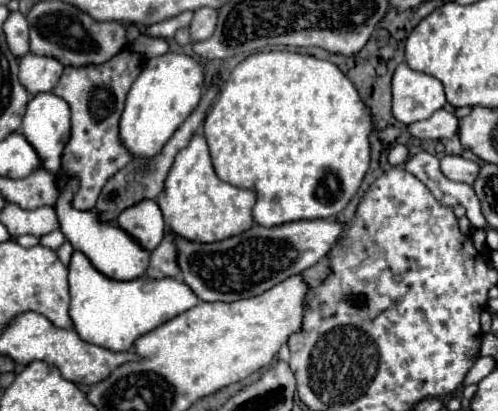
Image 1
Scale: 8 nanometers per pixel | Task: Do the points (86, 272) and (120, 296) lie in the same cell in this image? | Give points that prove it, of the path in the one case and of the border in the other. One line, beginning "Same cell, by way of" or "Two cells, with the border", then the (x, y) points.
Same cell, by way of (112, 297)

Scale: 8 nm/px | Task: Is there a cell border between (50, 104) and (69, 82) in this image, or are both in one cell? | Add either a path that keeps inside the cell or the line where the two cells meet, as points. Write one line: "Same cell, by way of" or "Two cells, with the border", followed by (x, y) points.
Two cells, with the border (53, 92), (66, 101), (71, 111), (71, 135), (66, 148), (63, 150), (61, 158), (62, 171)

